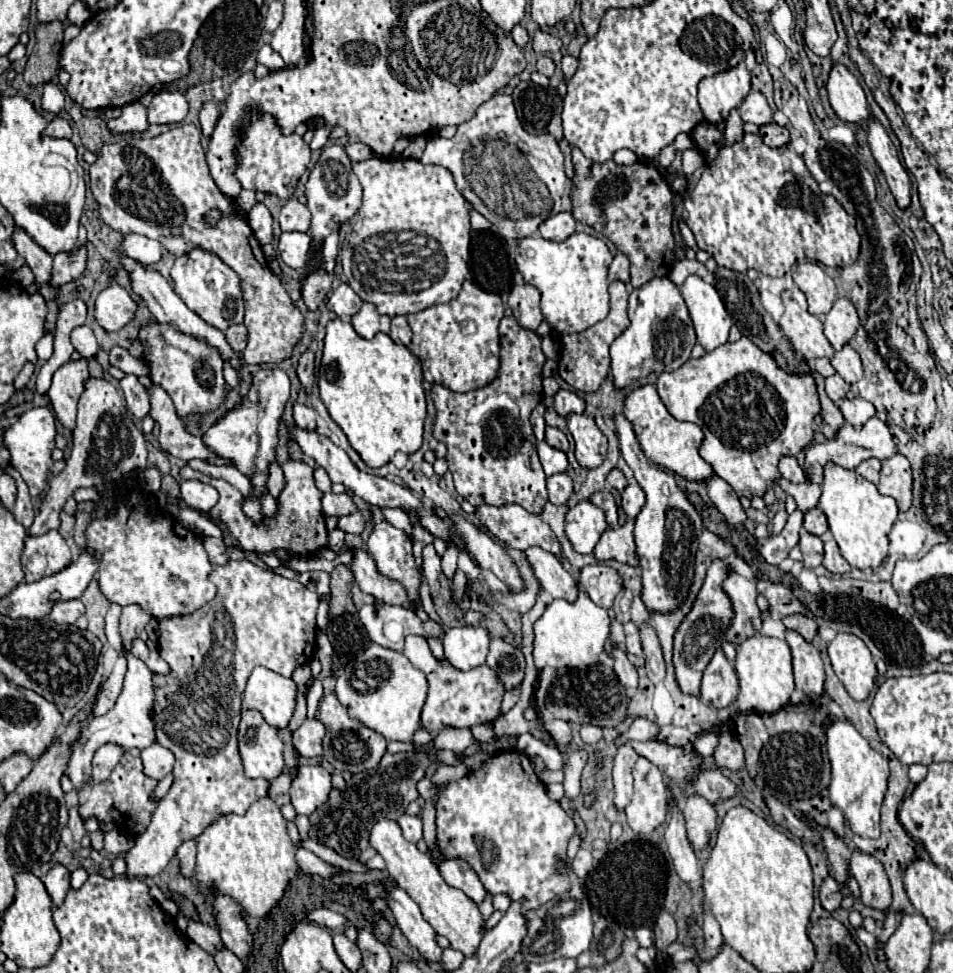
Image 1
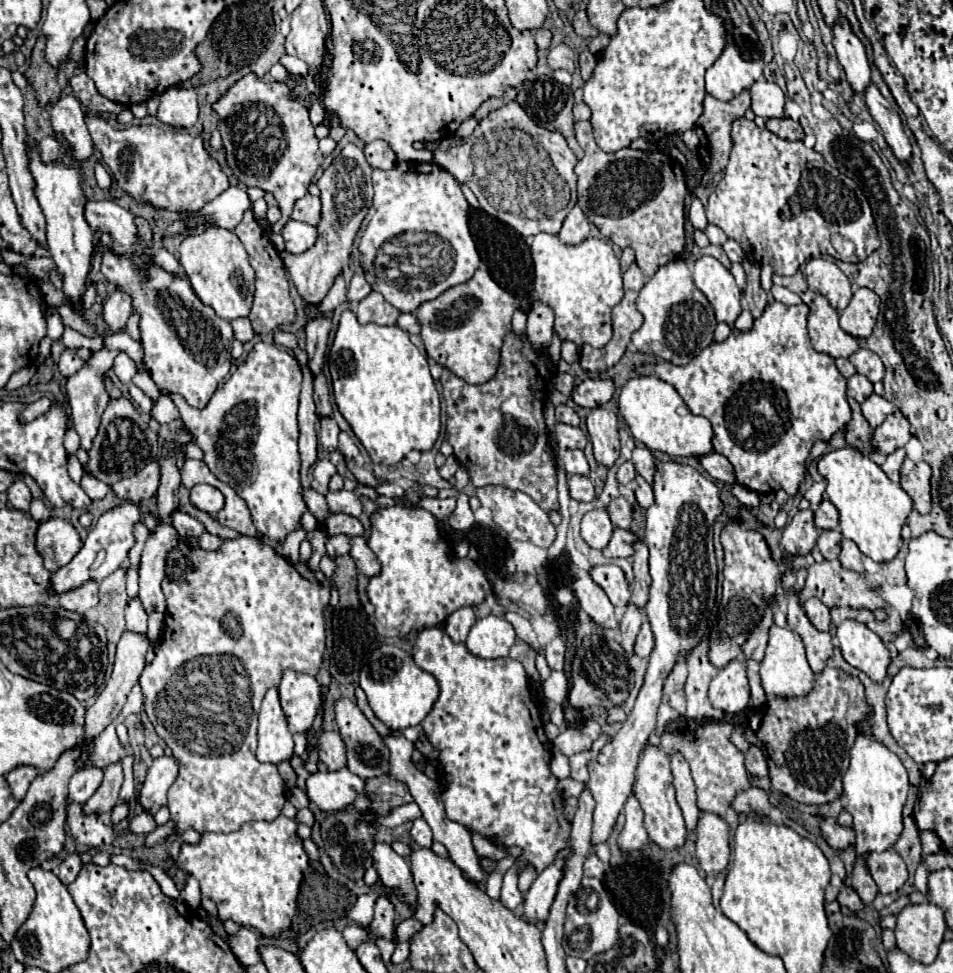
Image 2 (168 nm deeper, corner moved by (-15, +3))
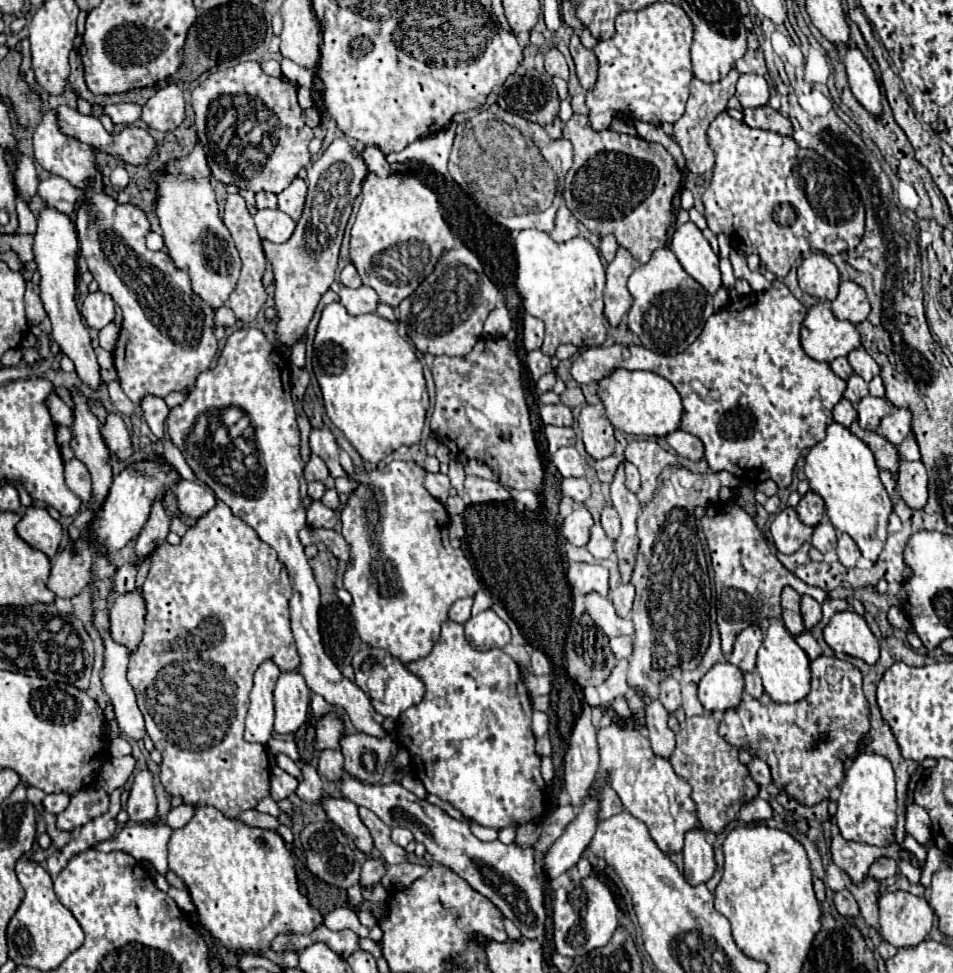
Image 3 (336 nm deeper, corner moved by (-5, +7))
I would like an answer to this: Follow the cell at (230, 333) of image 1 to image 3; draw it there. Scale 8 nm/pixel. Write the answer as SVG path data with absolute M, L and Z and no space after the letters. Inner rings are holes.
M224 305L224 307L218 307L218 309L216 309L214 323L220 325L220 327L234 327L234 325L236 325L236 317L234 317L232 309Z

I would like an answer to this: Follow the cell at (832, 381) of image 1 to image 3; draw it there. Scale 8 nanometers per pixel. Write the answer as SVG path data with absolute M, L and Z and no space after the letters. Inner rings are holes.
M852 375L848 379L848 387L844 391L844 397L850 401L850 403L858 403L862 397L868 395L868 383L860 377L860 375Z

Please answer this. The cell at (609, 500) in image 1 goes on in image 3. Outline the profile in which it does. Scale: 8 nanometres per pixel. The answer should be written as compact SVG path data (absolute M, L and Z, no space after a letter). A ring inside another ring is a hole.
M606 505L602 509L602 527L604 527L606 535L612 541L616 541L616 537L620 535L620 517L618 517L618 511L612 505Z

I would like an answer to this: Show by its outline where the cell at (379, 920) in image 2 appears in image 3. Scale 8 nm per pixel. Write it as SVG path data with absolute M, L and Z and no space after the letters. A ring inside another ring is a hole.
M368 857L362 865L362 877L360 877L360 885L368 887L378 883L386 873L386 861L378 859L378 857Z

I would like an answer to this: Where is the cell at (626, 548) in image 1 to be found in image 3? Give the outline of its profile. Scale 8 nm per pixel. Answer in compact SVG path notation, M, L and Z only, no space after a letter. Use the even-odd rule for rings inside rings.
M594 523L590 529L590 541L586 545L586 549L596 557L596 559L608 559L614 551L614 543L606 537L604 529L600 523Z

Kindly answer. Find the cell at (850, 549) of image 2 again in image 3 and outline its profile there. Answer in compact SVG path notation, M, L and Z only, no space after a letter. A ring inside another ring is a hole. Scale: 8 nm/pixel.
M838 533L838 557L840 557L840 563L846 565L846 567L854 567L856 561L860 559L860 549L858 545L852 541L850 535L846 533Z

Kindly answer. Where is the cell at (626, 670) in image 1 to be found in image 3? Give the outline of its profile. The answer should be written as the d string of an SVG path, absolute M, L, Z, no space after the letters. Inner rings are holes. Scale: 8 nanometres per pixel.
M620 583L612 593L610 599L618 611L620 617L630 617L632 601L634 601L634 585L632 583Z

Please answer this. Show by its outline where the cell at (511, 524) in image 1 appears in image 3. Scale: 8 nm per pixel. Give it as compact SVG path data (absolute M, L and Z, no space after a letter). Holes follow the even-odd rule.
M466 477L464 491L472 503L486 503L486 501L512 501L510 493L496 481L480 479L480 477Z

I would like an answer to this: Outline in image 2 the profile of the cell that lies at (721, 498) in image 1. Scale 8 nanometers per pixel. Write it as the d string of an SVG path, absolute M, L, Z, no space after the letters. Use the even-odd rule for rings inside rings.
M714 451L714 453L710 453L708 457L700 457L700 465L706 469L706 473L708 473L712 479L724 483L726 487L736 485L734 469L732 469L730 461L728 461L724 455L720 455L720 453Z

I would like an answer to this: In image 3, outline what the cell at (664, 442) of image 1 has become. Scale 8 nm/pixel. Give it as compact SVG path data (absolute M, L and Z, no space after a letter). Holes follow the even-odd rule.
M614 369L608 377L596 383L596 395L604 405L604 417L620 431L628 435L664 437L680 427L682 403L680 395L670 381L652 371L628 371Z

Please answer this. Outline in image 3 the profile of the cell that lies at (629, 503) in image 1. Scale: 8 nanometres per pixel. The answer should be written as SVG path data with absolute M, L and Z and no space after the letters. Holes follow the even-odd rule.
M624 461L624 465L626 465L626 487L632 493L636 493L640 489L640 473L638 473L638 469L630 461Z

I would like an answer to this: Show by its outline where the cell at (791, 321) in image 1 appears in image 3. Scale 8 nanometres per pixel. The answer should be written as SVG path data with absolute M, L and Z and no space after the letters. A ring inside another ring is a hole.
M822 301L810 307L802 323L802 347L808 357L832 363L860 345L860 333L850 321L836 319Z

